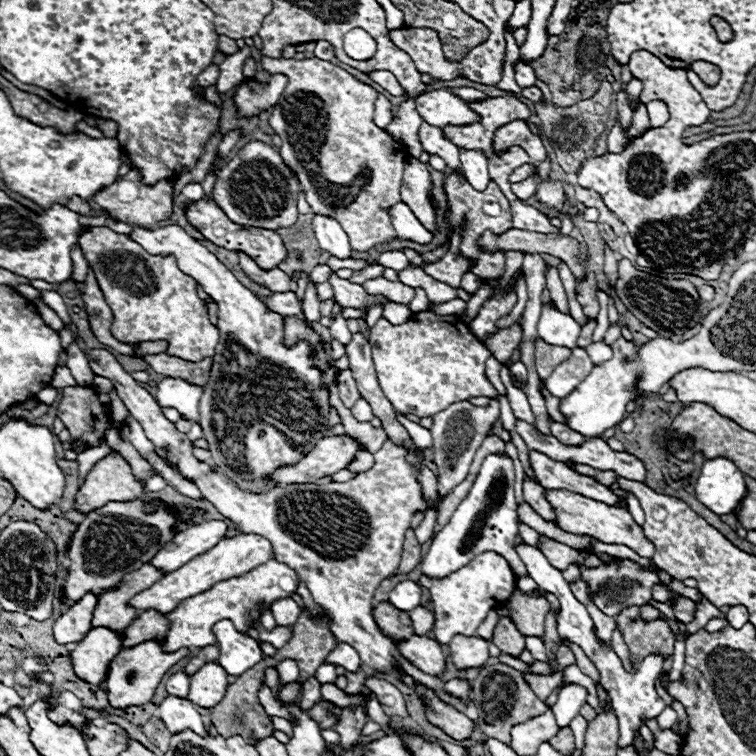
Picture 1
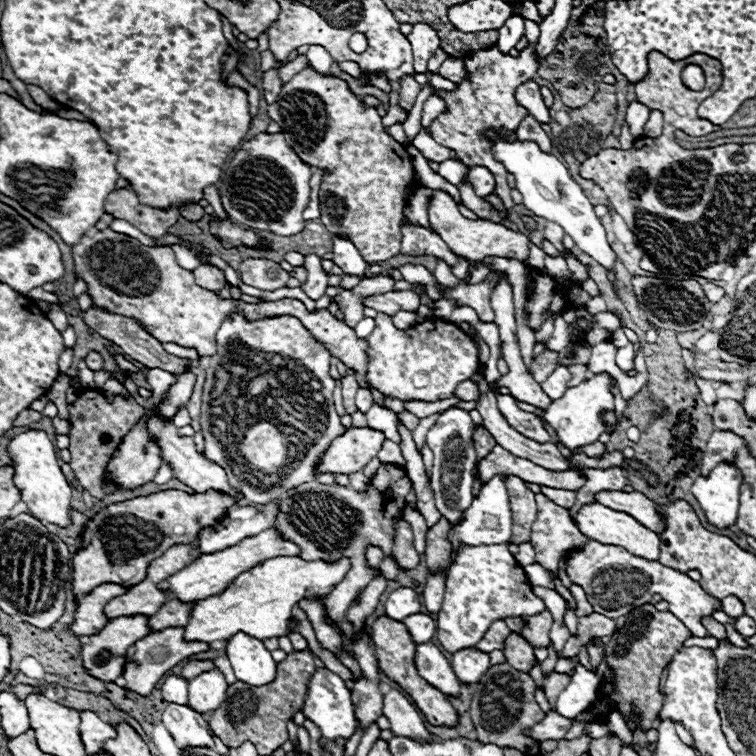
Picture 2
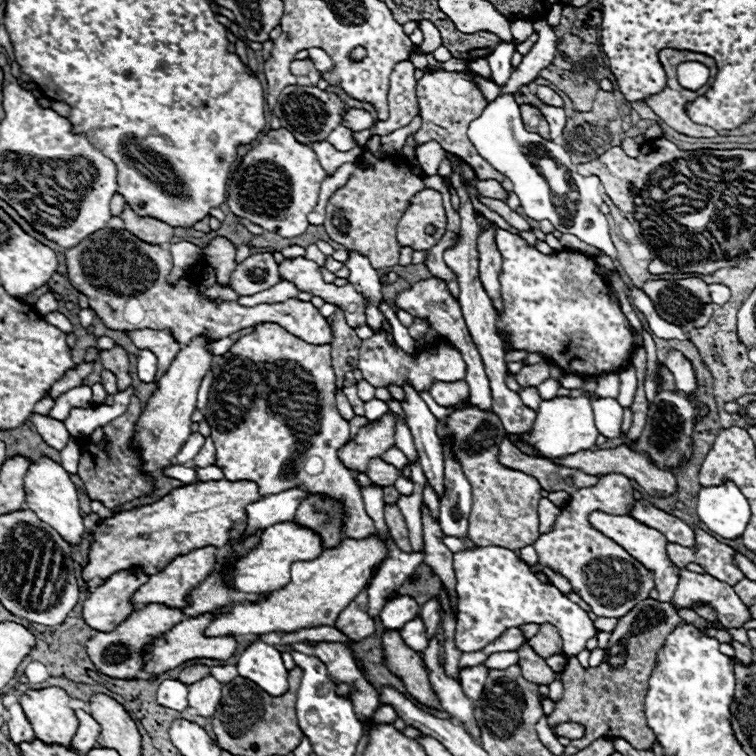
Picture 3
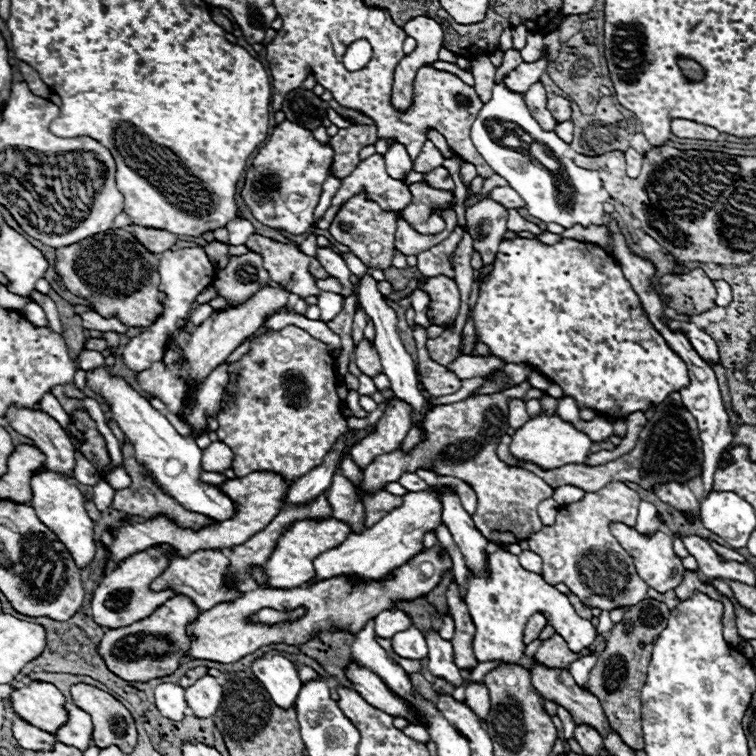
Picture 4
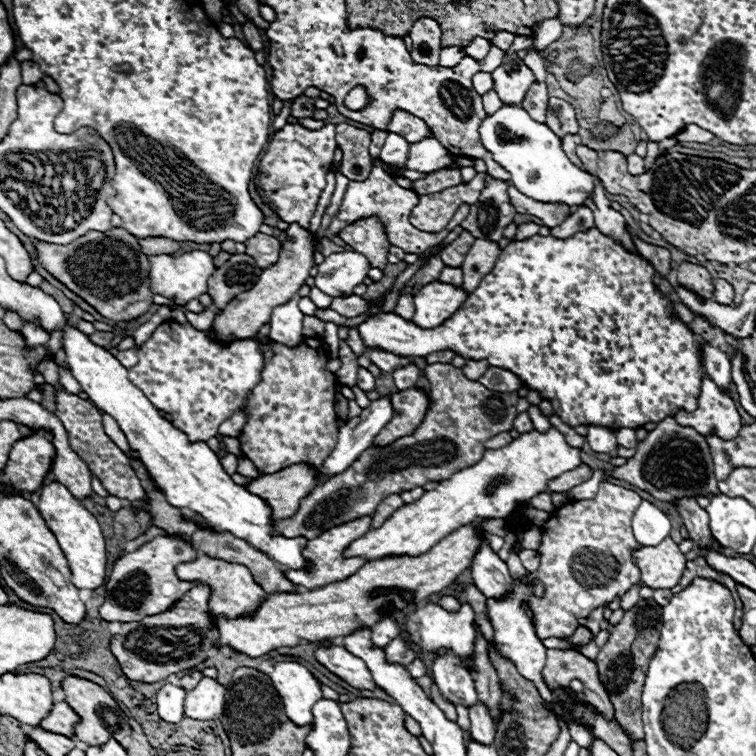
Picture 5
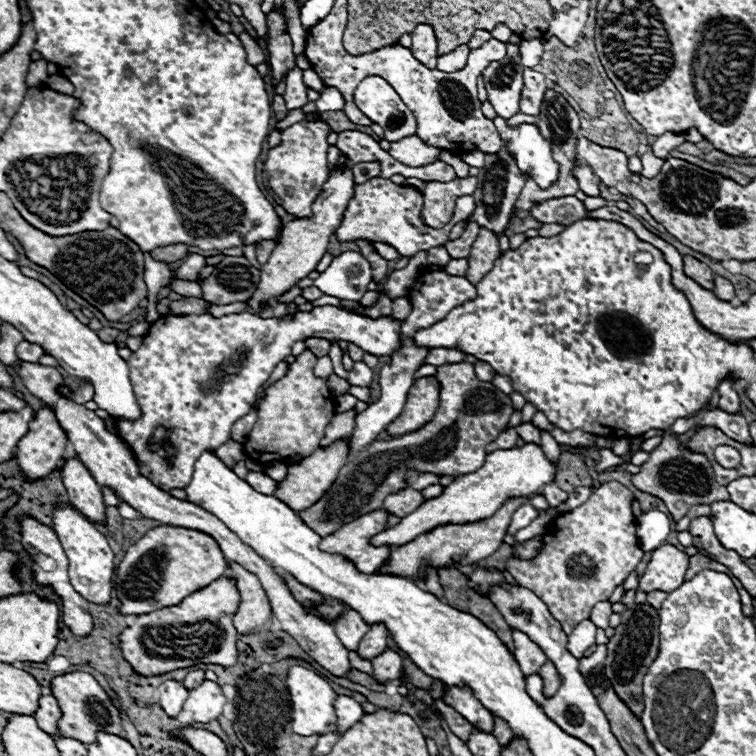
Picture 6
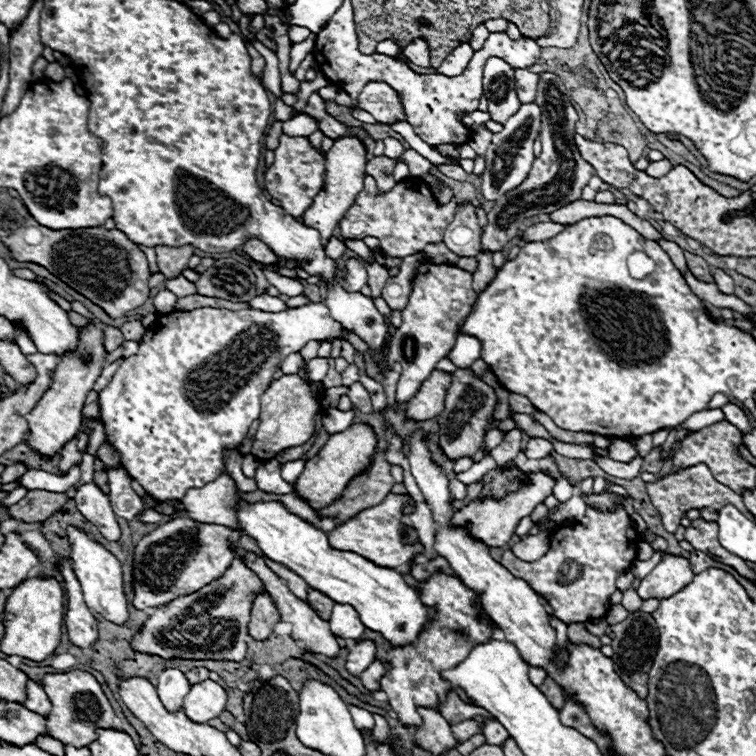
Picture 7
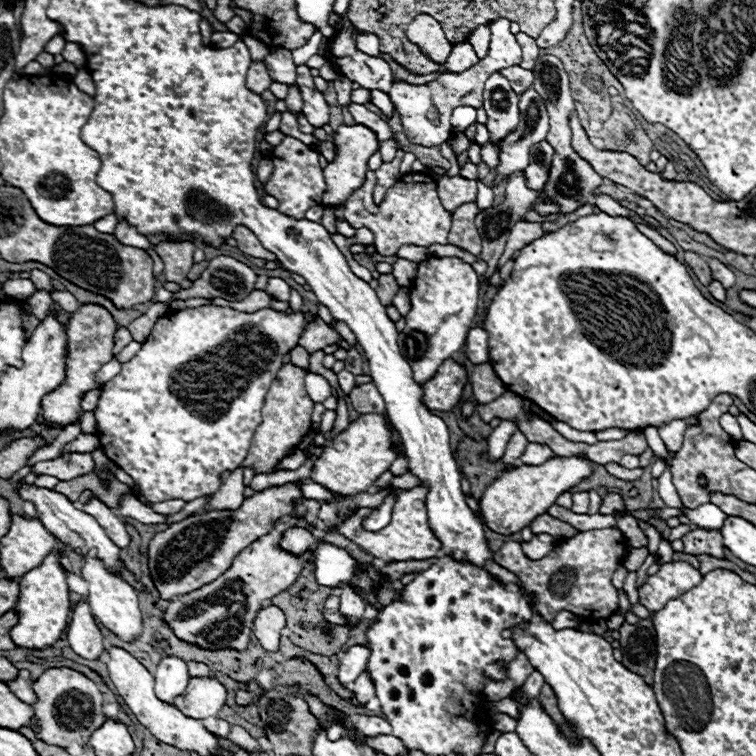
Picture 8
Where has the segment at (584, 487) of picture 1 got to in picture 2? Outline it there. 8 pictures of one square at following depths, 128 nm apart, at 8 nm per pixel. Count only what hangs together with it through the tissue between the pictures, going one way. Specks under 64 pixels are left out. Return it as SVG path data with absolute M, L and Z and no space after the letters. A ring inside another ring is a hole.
M602 492L596 496L596 500L604 506L630 514L656 534L662 534L666 528L666 520L658 512L656 504L640 492Z

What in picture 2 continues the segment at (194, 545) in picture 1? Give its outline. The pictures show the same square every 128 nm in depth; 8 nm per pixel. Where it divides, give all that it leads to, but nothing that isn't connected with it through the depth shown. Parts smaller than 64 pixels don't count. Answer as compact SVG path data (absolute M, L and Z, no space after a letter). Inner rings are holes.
M278 502L232 508L222 522L218 522L214 528L206 528L194 544L200 546L202 554L236 546L244 538L256 536L262 530L274 526L278 512L280 512Z

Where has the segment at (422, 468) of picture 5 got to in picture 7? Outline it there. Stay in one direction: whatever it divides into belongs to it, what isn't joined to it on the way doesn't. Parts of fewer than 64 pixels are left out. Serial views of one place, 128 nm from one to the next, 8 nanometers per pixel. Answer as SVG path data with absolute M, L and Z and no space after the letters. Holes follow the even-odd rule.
M458 368L456 372L452 372L452 384L446 392L444 412L438 416L440 422L438 442L450 458L458 460L462 456L474 456L476 462L484 458L484 454L480 454L480 444L484 440L484 428L490 426L488 420L492 420L494 404L496 404L494 388L490 388L480 380L474 380L470 370ZM380 450L374 456L368 472L354 478L344 490L344 496L332 506L322 508L320 516L336 516L336 520L342 524L360 510L380 504L390 494L392 484L394 482L390 474L390 464L384 460L384 452Z

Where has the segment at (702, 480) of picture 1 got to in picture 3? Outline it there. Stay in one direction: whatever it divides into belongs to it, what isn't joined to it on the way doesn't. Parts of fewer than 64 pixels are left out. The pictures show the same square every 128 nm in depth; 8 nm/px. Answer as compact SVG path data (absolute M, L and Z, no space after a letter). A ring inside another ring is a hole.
M734 482L702 488L698 492L698 518L718 536L736 540L750 522L750 504Z

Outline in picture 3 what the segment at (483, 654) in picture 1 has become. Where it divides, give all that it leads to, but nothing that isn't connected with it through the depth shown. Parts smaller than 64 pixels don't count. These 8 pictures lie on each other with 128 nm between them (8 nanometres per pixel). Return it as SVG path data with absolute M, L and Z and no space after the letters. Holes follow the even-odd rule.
M474 666L474 668L466 668L460 672L460 686L464 690L464 694L470 698L470 700L480 700L482 692L484 692L484 680L486 680L486 674L488 674L488 668L482 666Z

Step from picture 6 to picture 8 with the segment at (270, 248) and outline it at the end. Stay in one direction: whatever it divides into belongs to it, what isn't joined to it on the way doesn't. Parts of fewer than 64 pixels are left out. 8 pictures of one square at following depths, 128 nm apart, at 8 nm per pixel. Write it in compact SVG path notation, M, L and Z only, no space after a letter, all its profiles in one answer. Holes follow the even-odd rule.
M236 226L232 238L236 240L236 246L238 246L242 252L246 252L246 254L250 254L250 256L254 256L254 258L276 260L276 256L274 256L270 250L266 250L266 248L260 244L260 240L256 238L256 234L250 232L246 226Z

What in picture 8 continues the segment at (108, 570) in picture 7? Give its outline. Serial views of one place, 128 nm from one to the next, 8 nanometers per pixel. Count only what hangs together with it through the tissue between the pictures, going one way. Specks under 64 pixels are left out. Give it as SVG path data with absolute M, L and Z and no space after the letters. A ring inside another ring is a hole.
M90 554L90 558L84 558L82 578L88 582L88 592L90 592L88 604L92 608L92 614L110 632L114 632L124 642L132 642L136 636L142 634L142 612L138 604L138 594L132 586L122 582L118 576L108 574L108 570L102 566L102 562L98 562L98 558L94 558L94 554Z

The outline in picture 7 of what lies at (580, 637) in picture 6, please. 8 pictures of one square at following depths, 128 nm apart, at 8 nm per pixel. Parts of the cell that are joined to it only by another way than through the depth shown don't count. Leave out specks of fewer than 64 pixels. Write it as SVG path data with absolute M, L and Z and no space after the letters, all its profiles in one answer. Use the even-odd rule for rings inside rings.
M598 618L598 620L590 620L590 622L586 622L586 630L592 632L592 634L596 634L596 636L606 634L606 632L608 632L608 626L610 626L610 624L608 624L604 618Z

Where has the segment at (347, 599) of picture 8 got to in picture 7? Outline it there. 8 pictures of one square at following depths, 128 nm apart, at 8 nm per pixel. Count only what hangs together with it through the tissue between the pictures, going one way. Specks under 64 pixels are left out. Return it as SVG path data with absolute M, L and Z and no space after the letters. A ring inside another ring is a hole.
M336 604L332 610L332 618L328 622L330 622L330 630L336 636L346 638L346 640L348 638L358 640L366 630L366 626L362 624L354 606L348 606L348 604Z

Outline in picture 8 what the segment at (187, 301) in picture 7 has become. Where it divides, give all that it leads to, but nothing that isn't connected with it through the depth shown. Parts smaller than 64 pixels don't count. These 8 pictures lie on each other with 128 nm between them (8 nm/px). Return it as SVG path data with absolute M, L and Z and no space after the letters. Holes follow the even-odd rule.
M252 290L250 296L246 300L240 301L227 301L222 298L211 299L211 304L222 307L230 307L238 312L253 313L260 308L270 308L270 302L272 298L264 292L264 290Z

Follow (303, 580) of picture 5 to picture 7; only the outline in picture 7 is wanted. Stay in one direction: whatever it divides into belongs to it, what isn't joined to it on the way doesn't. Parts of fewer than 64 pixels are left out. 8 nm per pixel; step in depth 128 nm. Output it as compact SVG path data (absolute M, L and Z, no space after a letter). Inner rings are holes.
M388 494L382 500L382 504L364 508L354 518L350 518L342 526L334 528L332 532L328 532L330 546L340 548L340 550L356 552L356 554L364 556L366 560L372 560L376 566L398 568L398 566L408 564L416 554L422 554L424 552L424 546L420 542L416 542L416 544L406 544L404 542L406 524L402 522L402 518L404 518L402 508L406 504L408 504L408 496L404 496L404 494Z

